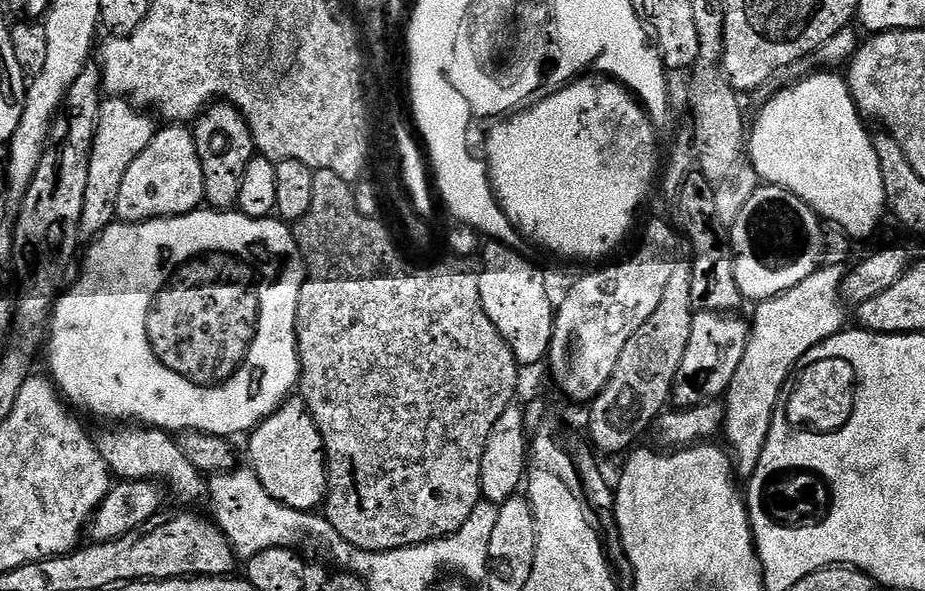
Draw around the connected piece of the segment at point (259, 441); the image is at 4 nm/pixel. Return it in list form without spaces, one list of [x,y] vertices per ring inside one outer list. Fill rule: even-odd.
[[[303,399],[285,400],[257,428],[252,429],[247,440],[248,456],[252,459],[250,467],[256,472],[271,498],[296,511],[311,512],[323,505],[328,495],[328,461],[324,454],[324,439]]]

